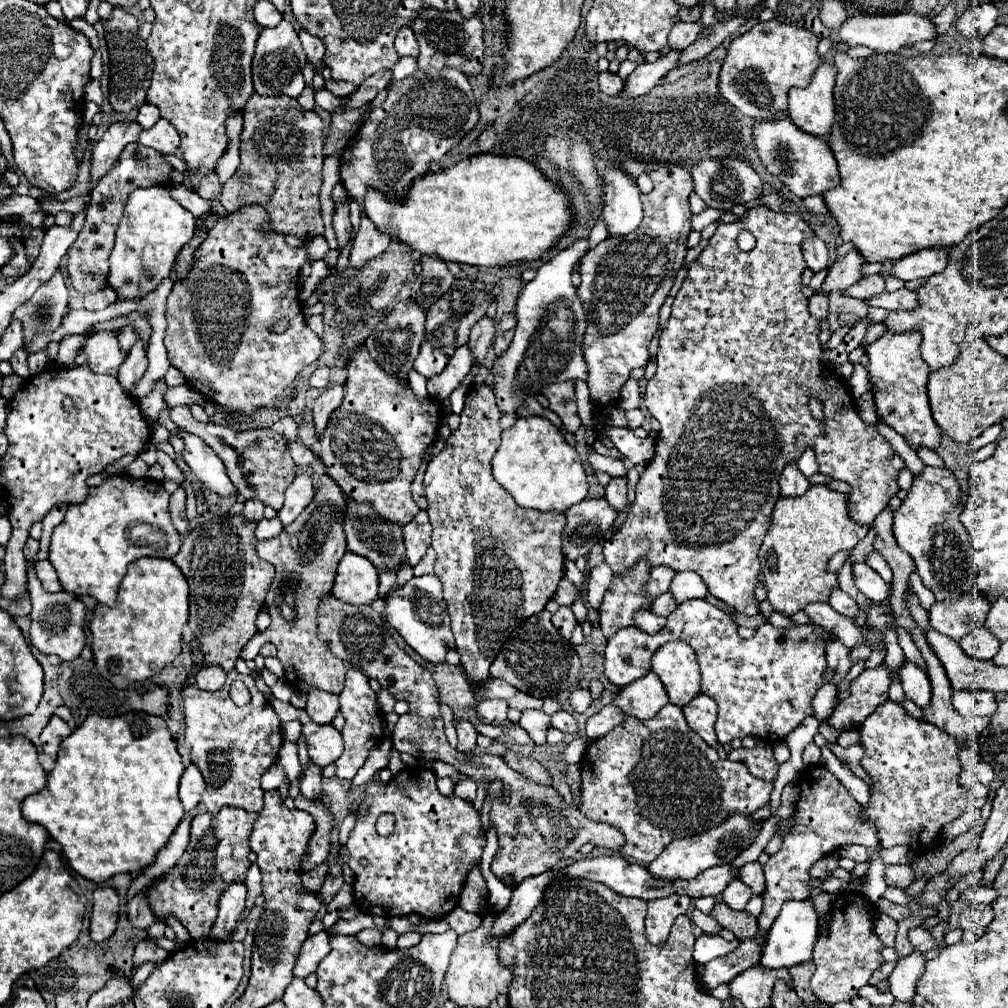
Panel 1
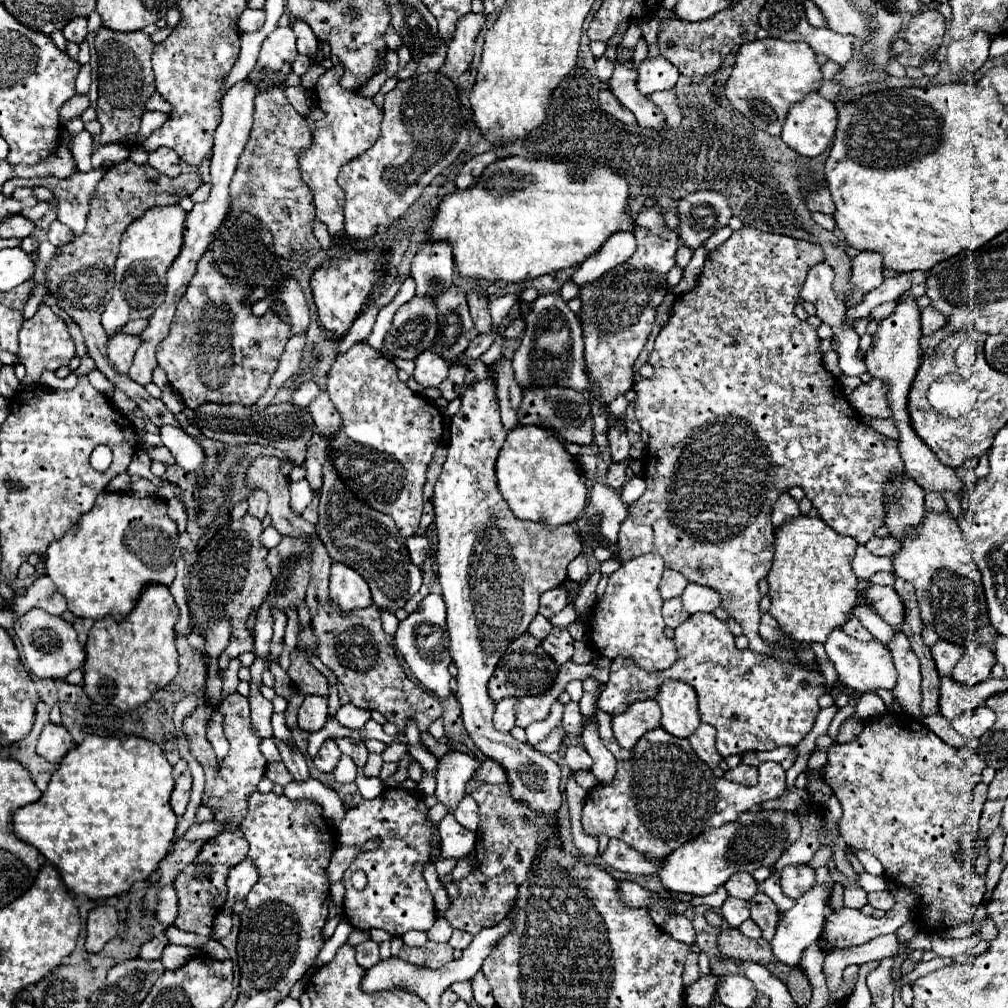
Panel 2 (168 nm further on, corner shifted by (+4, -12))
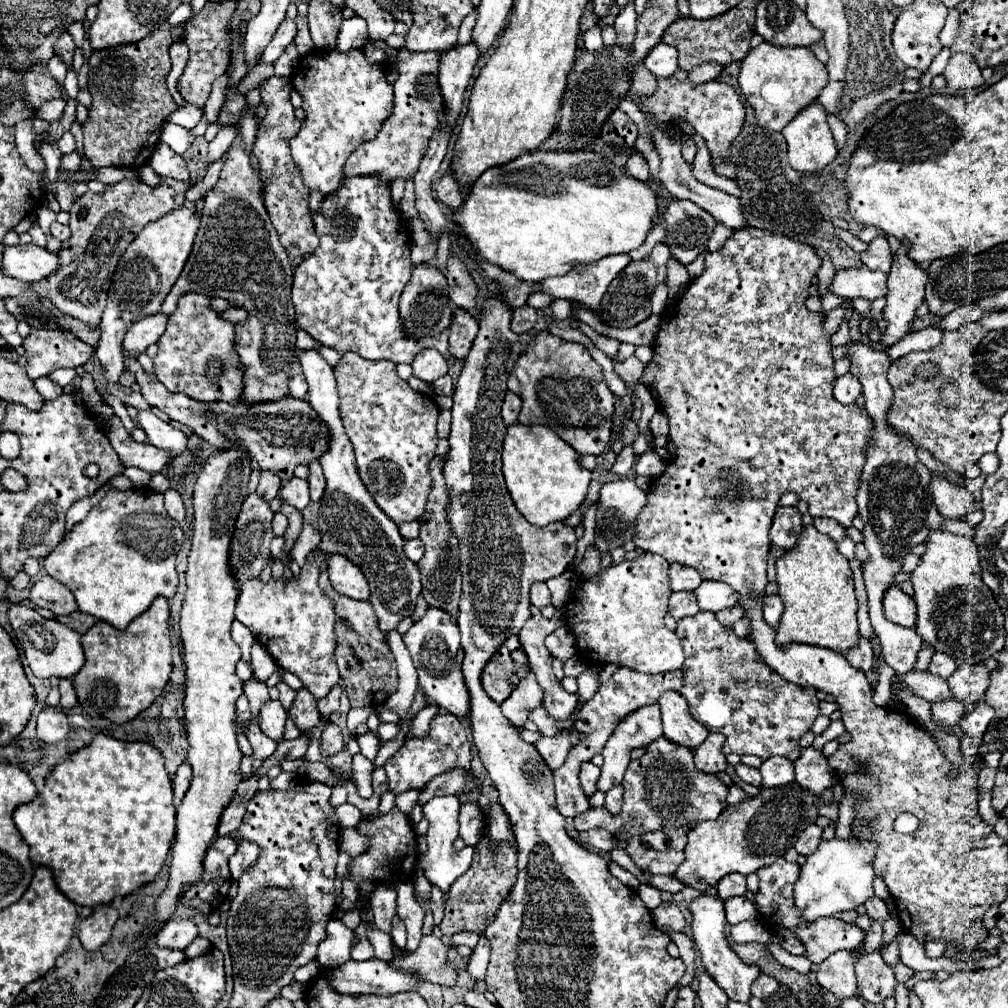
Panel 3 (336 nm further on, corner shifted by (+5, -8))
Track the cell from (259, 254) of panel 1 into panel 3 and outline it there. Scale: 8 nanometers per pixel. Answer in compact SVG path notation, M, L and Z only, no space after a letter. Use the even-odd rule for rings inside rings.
M184 294L176 310L168 316L164 334L160 336L158 354L154 358L156 378L168 392L184 392L200 402L234 402L244 390L244 366L236 356L234 322L224 320L218 310L210 306L212 298L204 294Z

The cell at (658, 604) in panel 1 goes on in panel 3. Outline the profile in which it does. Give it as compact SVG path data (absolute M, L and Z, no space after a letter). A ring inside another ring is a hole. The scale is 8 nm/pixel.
M672 592L670 596L670 616L676 620L682 620L686 616L694 616L696 612L700 612L698 604L696 604L696 596L694 592Z

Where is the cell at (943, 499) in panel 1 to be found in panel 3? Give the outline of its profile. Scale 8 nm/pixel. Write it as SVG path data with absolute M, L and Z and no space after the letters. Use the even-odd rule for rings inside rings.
M930 532L926 552L910 576L918 606L916 632L938 652L956 658L958 664L978 664L1004 648L1004 616L994 594L980 578L978 550L970 538L952 532Z

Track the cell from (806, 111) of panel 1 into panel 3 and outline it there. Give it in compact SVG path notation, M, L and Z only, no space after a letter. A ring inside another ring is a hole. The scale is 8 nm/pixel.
M814 100L810 104L810 108L800 110L790 120L790 124L782 130L782 134L788 142L788 160L790 160L790 164L792 164L792 168L796 168L802 174L820 172L836 156L836 144L834 144L832 132L830 132L828 122L826 122L826 112L824 112L824 108L820 108L818 100Z

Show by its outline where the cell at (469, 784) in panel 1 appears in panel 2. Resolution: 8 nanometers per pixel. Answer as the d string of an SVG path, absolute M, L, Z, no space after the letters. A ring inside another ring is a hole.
M465 796L465 798L459 802L459 806L457 806L457 810L455 810L455 820L457 820L463 828L467 828L467 830L471 830L471 832L477 832L479 808L477 808L477 804L475 804L475 800L473 800L471 796Z

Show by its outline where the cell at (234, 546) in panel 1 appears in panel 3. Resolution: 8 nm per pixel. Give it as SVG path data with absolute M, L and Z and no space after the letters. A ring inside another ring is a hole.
M250 494L246 496L244 504L242 504L242 510L236 518L236 528L234 528L234 534L232 534L232 540L230 540L230 572L236 580L236 590L240 592L244 580L252 580L252 578L258 578L262 568L268 564L270 560L270 542L274 538L272 534L272 528L270 528L270 520L272 520L272 512L268 508L268 502L264 498L260 498L258 494Z

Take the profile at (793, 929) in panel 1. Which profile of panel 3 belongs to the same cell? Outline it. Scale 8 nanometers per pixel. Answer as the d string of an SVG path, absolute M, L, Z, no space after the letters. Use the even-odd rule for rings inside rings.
M830 840L820 842L820 848L808 856L800 868L800 878L794 884L794 904L802 914L804 924L814 924L822 916L834 916L842 910L858 908L874 896L872 858L876 846L864 840Z

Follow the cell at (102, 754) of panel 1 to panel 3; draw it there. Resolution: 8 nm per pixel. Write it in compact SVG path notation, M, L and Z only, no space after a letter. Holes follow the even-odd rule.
M94 734L92 742L88 746L84 746L84 748L76 750L74 754L70 754L64 762L60 762L50 772L50 776L46 778L44 790L32 802L28 802L24 806L18 806L14 810L14 824L16 824L18 832L22 834L22 838L26 840L26 844L30 846L30 858L32 858L32 862L52 868L56 886L74 904L96 906L96 904L108 904L108 902L112 902L114 896L126 896L126 894L134 892L136 888L140 888L142 884L152 882L156 878L156 874L160 872L160 868L162 868L162 864L164 864L164 860L166 860L166 856L170 852L172 840L174 840L176 808L172 804L172 780L170 780L170 776L168 776L168 772L164 768L164 756L162 756L160 750L156 750L148 742L122 742L122 740L104 736L104 734Z

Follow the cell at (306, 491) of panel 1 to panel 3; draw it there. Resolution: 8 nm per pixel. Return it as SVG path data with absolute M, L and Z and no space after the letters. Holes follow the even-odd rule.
M292 478L288 484L282 486L282 496L288 504L296 506L298 510L302 510L304 506L310 504L310 496L308 496L308 482L302 478Z

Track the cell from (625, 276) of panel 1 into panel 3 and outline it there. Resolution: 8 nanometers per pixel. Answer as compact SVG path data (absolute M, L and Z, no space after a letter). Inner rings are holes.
M666 242L656 244L656 256L648 256L640 262L630 262L608 286L604 300L600 304L600 312L594 312L602 324L616 326L616 328L632 328L646 320L652 314L652 294L654 288L666 280L666 262L670 260L670 248Z

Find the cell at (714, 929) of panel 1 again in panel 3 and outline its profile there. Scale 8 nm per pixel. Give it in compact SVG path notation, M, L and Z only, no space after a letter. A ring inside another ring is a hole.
M662 902L656 910L652 910L652 916L654 916L654 924L660 928L660 930L672 930L672 932L684 932L684 926L686 926L686 920L680 912L680 908L676 904L670 904L670 902Z

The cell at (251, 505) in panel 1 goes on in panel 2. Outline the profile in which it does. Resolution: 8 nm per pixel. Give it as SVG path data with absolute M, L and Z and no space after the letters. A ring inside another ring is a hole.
M253 490L251 496L249 496L249 514L251 516L257 516L259 520L265 518L267 514L267 504L269 504L269 496L265 490Z

